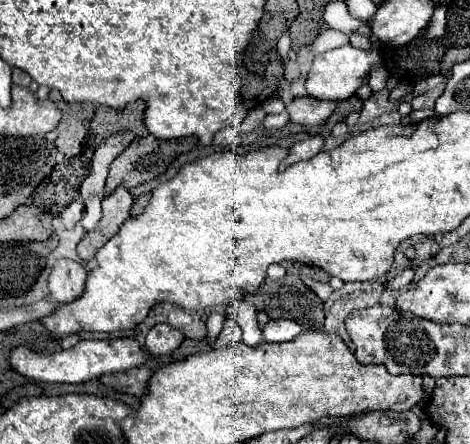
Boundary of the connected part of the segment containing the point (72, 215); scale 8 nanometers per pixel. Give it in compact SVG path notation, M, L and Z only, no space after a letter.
M74 201L72 205L68 205L62 213L60 213L60 221L64 223L66 229L74 229L74 225L80 221L84 213L84 203L82 201Z

